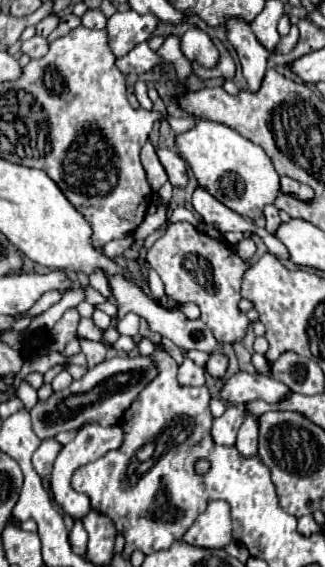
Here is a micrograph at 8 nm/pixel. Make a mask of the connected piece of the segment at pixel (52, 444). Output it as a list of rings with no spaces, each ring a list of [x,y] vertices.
[[[54,438],[45,439],[41,442],[35,455],[33,455],[33,467],[41,477],[51,474],[52,464],[61,448],[62,445]]]

